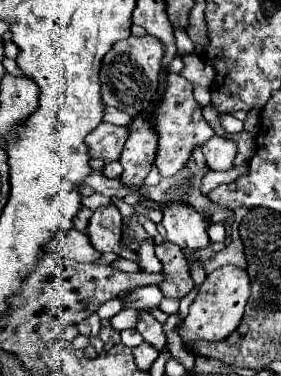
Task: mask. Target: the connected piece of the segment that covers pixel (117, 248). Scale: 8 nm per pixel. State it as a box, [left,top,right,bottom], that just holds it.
[87,206,137,260]

